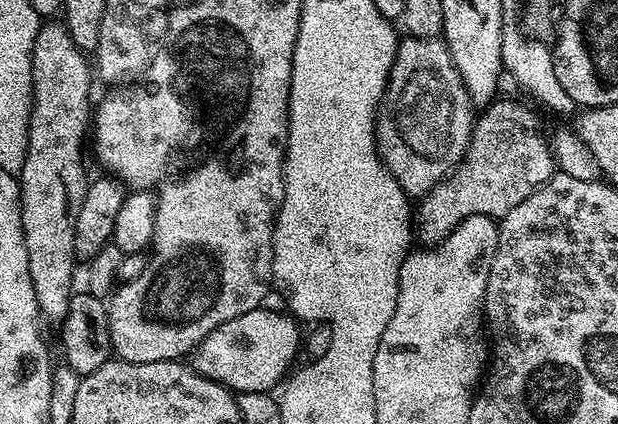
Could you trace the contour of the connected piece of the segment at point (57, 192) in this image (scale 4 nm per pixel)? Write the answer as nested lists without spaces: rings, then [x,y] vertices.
[[[47,21],[40,26],[37,33],[37,41],[31,50],[31,72],[33,73],[33,81],[31,82],[31,120],[29,121],[29,133],[27,134],[27,152],[25,153],[23,167],[17,176],[19,181],[19,204],[21,205],[21,225],[23,226],[23,236],[25,237],[25,249],[29,253],[29,273],[33,281],[33,293],[37,293],[37,305],[39,306],[40,316],[46,322],[48,319],[49,322],[59,325],[62,324],[64,317],[67,316],[69,301],[73,294],[71,282],[75,279],[75,266],[77,266],[75,230],[77,229],[77,221],[83,214],[83,202],[87,196],[87,188],[89,186],[89,174],[87,175],[87,167],[83,164],[83,142],[86,139],[88,142],[89,128],[93,123],[93,99],[91,103],[91,75],[93,79],[93,67],[89,62],[88,56],[73,45],[73,37],[69,37],[66,26],[59,21]]]

